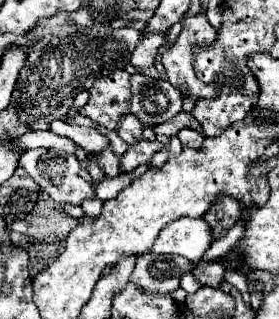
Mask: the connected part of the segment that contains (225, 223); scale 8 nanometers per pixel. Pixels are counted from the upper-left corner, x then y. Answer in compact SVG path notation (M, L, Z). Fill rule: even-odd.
M218 197L218 205L212 205L210 213L204 219L212 225L214 237L222 237L226 229L230 229L242 215L240 211L240 203L234 201L234 197Z

